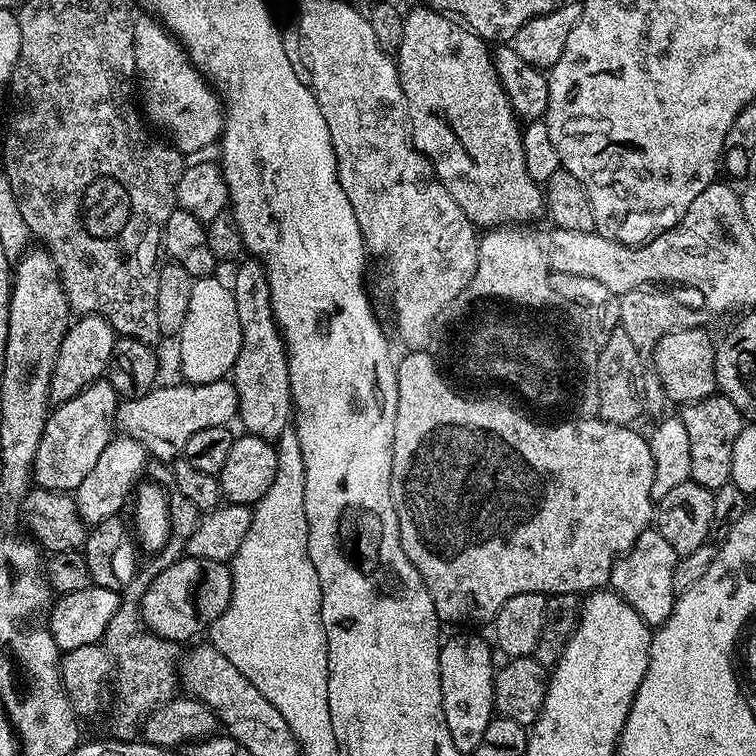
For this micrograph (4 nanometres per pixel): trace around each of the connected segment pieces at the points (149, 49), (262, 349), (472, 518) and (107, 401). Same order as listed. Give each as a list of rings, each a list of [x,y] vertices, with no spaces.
[[[144,14],[132,29],[138,100],[147,123],[157,124],[172,147],[182,154],[200,152],[211,144],[213,147],[224,131],[224,110],[216,89],[192,64],[184,45],[159,20]]]
[[[255,258],[246,260],[239,265],[241,268],[237,270],[236,277],[230,280],[234,306],[238,306],[238,326],[242,326],[242,346],[232,367],[230,382],[238,394],[238,420],[239,423],[244,423],[243,431],[250,436],[275,441],[282,430],[290,427],[294,416],[288,348],[284,345],[284,333],[280,331],[274,318],[264,266]]]
[[[501,226],[485,231],[479,237],[476,250],[476,273],[472,276],[472,282],[468,283],[463,290],[441,308],[437,317],[437,325],[442,330],[443,337],[439,338],[427,350],[408,350],[404,357],[399,357],[396,365],[396,377],[398,378],[398,414],[394,418],[394,446],[392,447],[392,501],[394,510],[398,514],[398,526],[400,527],[400,541],[402,550],[406,550],[406,558],[414,566],[414,570],[426,582],[426,590],[430,590],[430,598],[434,598],[434,610],[438,613],[441,621],[452,624],[484,624],[495,621],[498,610],[514,598],[514,594],[530,594],[531,592],[542,592],[550,597],[554,594],[566,594],[574,592],[577,594],[587,594],[600,589],[612,579],[612,567],[616,565],[624,553],[632,548],[638,538],[638,534],[649,531],[650,525],[654,520],[654,501],[652,499],[652,487],[654,486],[654,457],[650,455],[650,446],[648,445],[648,436],[645,433],[635,432],[635,427],[626,424],[608,424],[599,419],[600,405],[598,394],[597,378],[597,354],[599,352],[599,343],[592,330],[589,328],[583,315],[583,311],[576,304],[567,301],[562,294],[555,293],[554,287],[550,286],[549,274],[551,269],[548,266],[548,258],[545,249],[527,232],[524,226]]]
[[[101,378],[86,386],[74,398],[55,405],[44,423],[44,433],[38,442],[38,454],[34,454],[32,474],[35,483],[52,492],[71,493],[94,470],[102,450],[114,438],[114,421],[118,397],[114,386]]]

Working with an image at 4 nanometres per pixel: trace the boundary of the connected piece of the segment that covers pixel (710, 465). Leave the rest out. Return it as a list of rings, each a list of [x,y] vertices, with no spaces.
[[[719,394],[683,405],[678,415],[690,438],[690,478],[713,490],[726,486],[731,478],[734,442],[744,428],[745,417],[740,415],[730,398]]]

